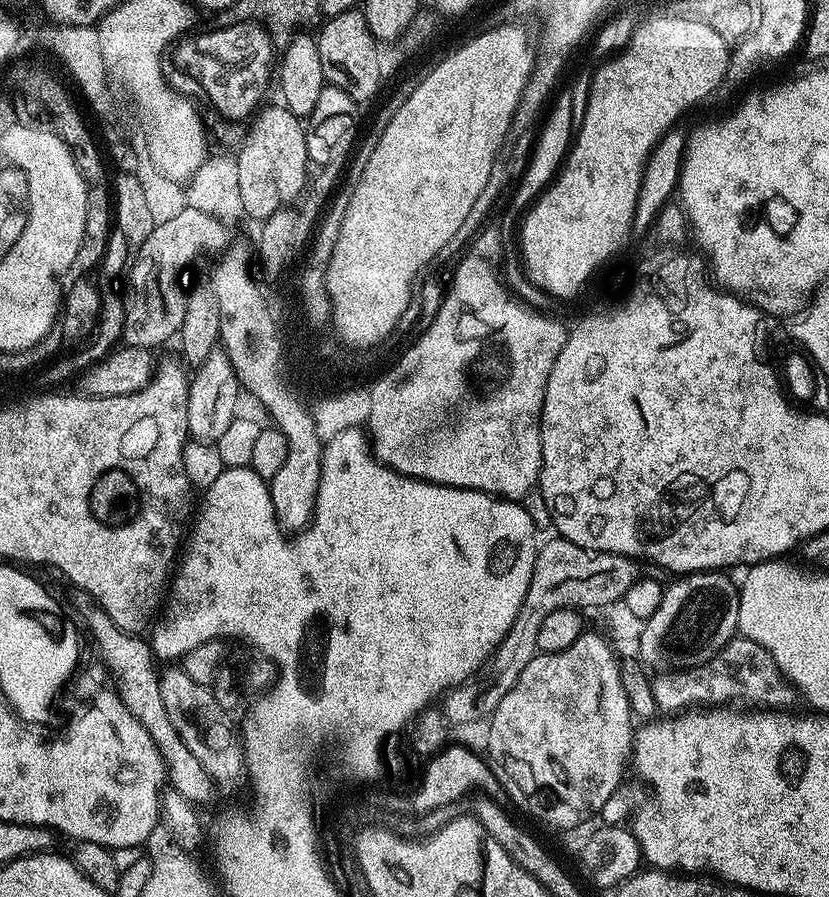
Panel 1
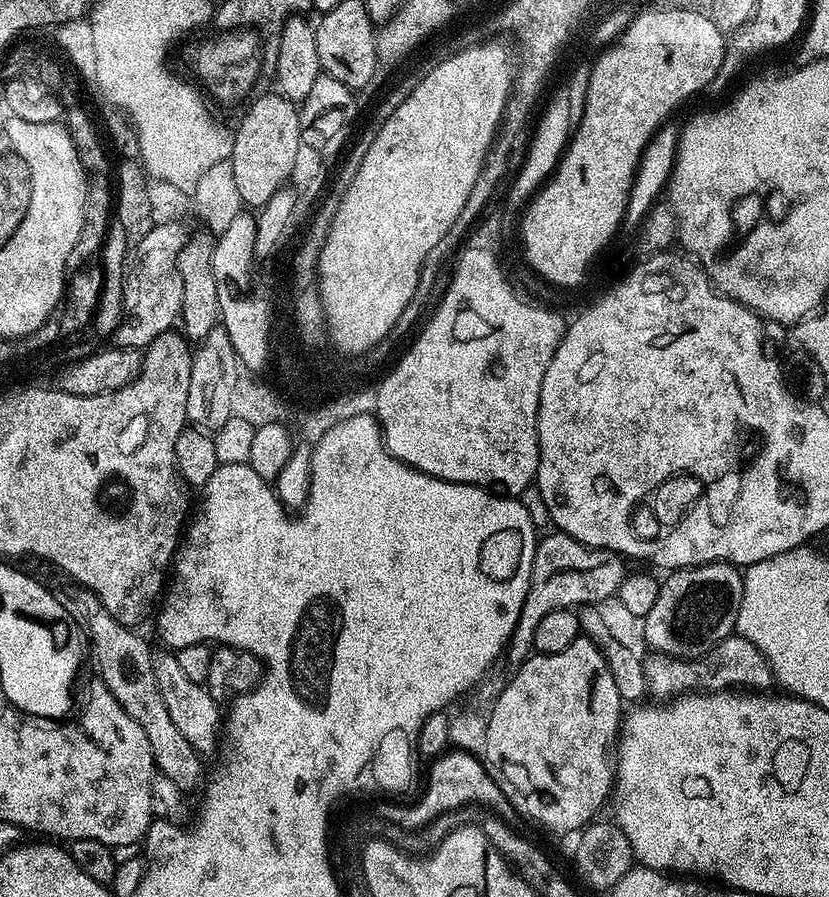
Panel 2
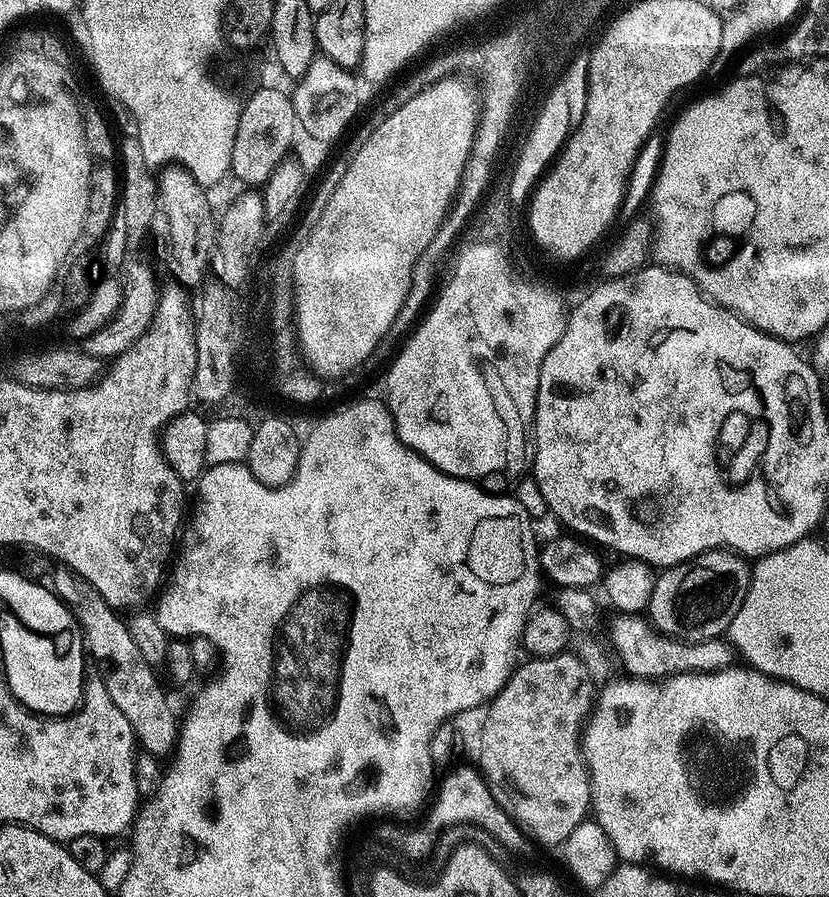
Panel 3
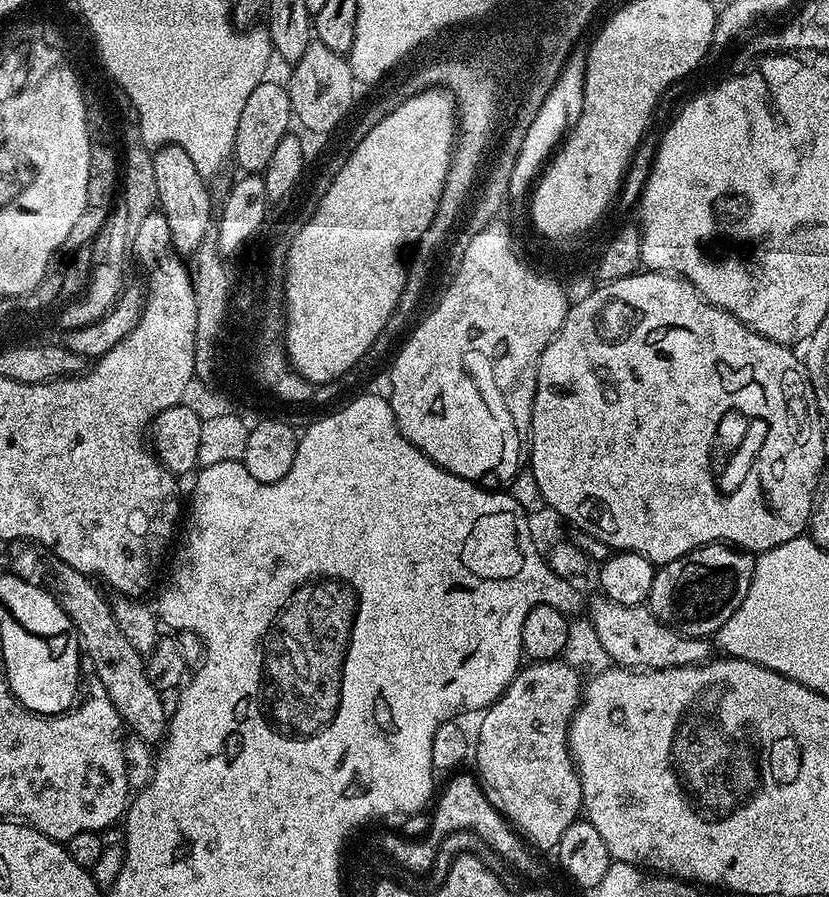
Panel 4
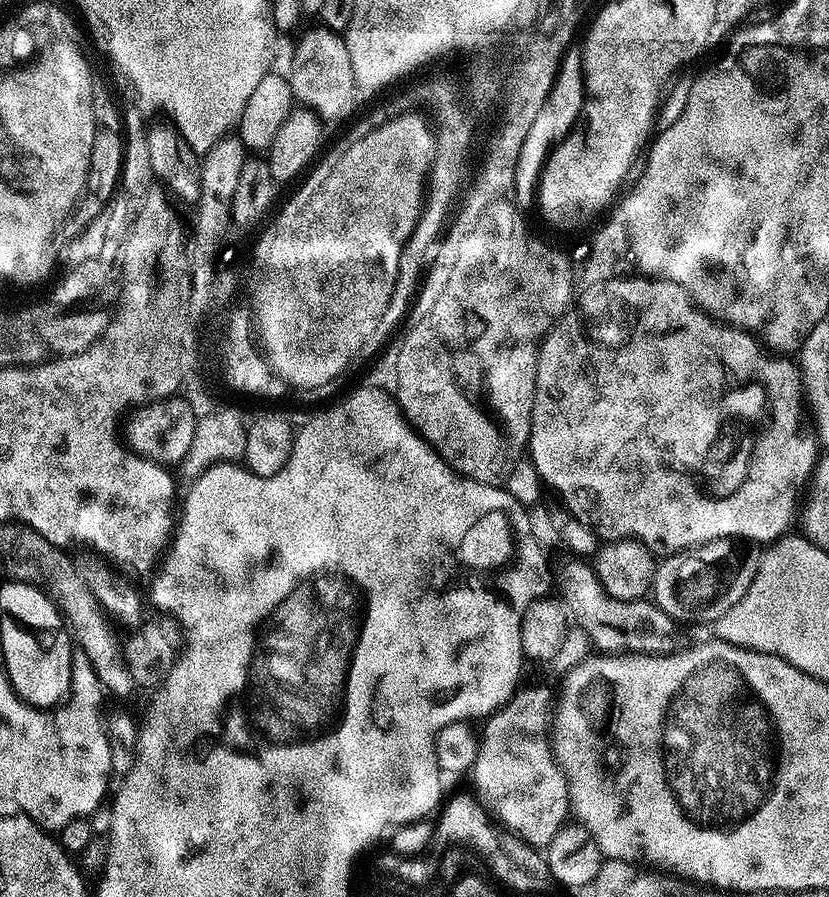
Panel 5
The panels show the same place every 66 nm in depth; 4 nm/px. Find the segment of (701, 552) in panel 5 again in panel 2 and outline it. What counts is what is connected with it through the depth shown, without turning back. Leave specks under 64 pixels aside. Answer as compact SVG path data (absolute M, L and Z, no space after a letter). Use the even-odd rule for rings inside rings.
M723 562L715 564L699 564L693 568L678 568L663 577L658 598L654 602L654 610L643 617L644 640L653 649L653 653L661 656L676 656L680 660L699 660L705 656L718 642L733 635L738 610L744 593L744 578L739 567Z

